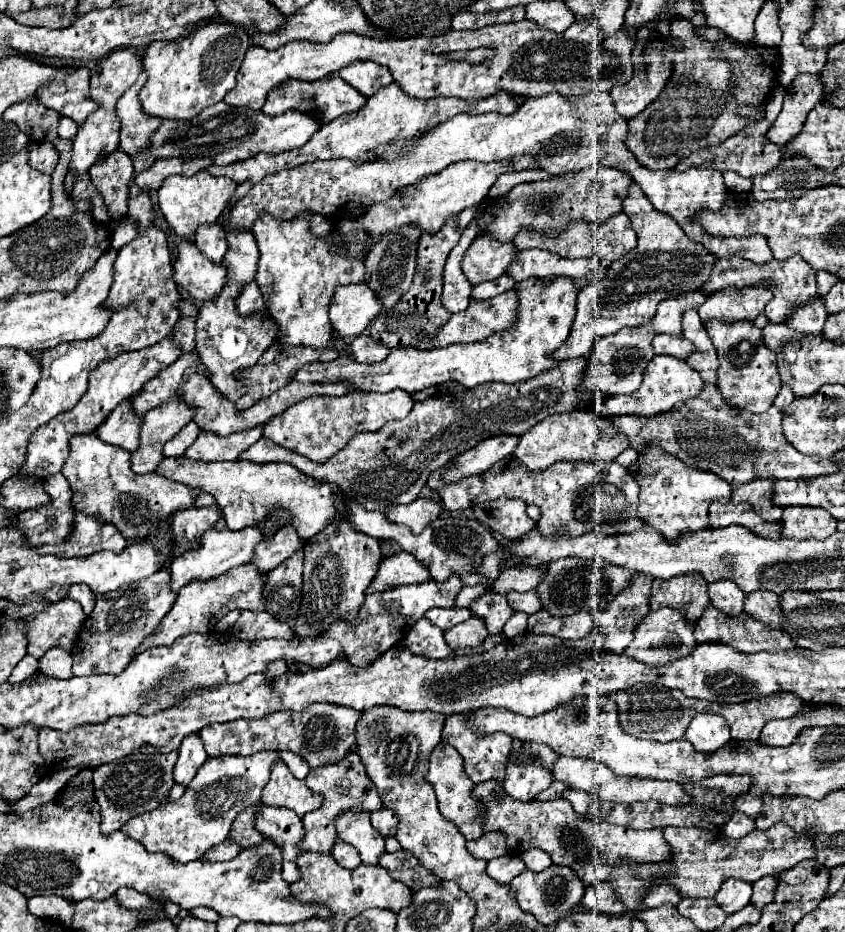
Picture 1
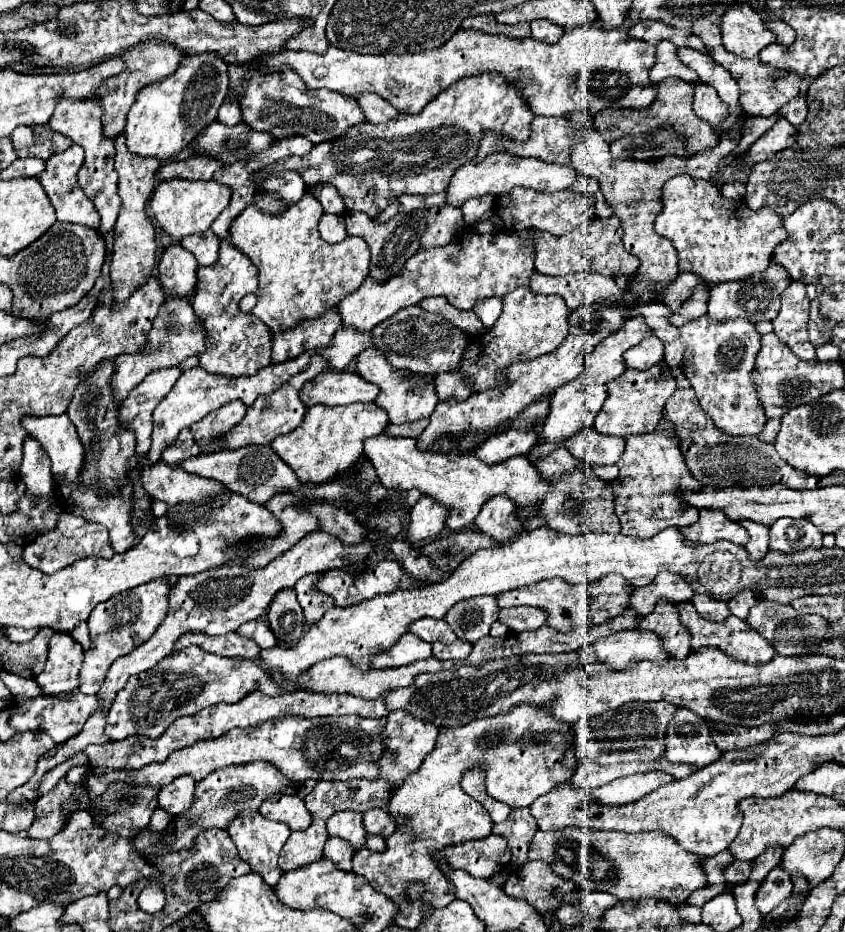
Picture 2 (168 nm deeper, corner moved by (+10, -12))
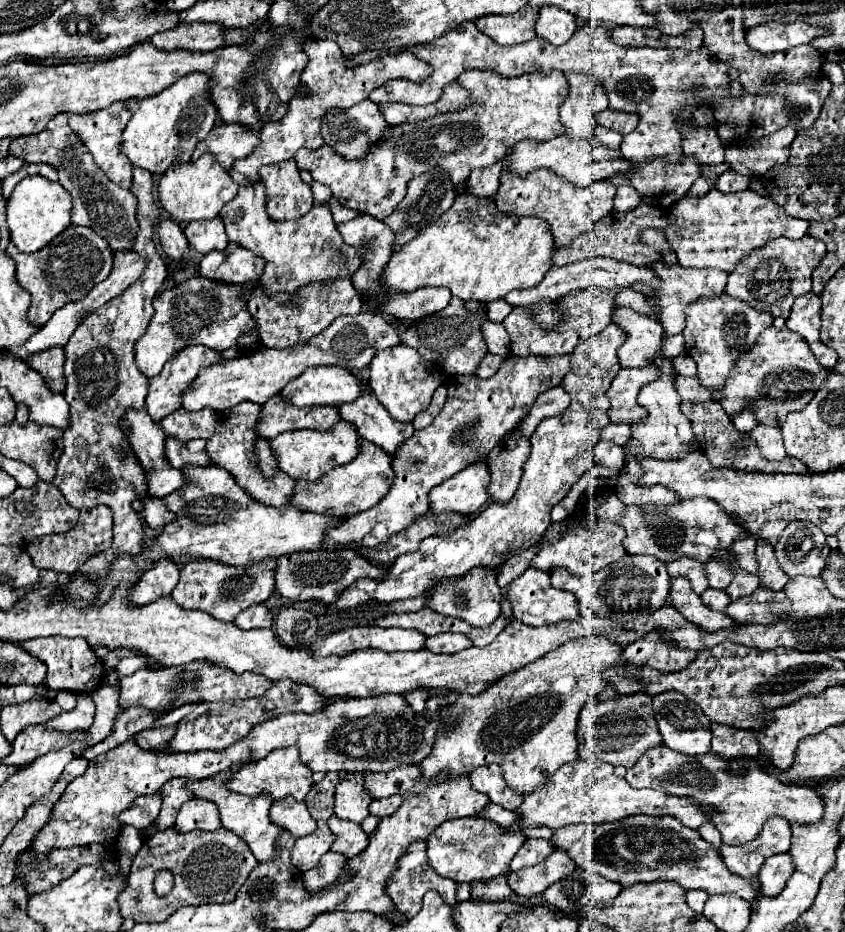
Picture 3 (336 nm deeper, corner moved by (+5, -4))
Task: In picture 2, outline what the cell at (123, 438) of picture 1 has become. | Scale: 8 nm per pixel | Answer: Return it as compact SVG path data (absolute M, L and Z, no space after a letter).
M161 368L151 372L125 400L121 406L121 422L123 426L131 428L137 436L135 456L131 458L131 468L137 468L139 456L147 454L151 446L151 432L153 432L153 410L161 402L163 396L169 394L177 378L183 374L181 368Z

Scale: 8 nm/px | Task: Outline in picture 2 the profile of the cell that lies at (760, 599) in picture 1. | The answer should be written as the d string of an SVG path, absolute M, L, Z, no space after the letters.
M739 590L739 592L727 602L727 606L729 606L729 610L731 610L733 616L739 616L739 618L745 620L747 614L749 614L749 608L751 608L755 602L757 602L757 598L753 596L751 590Z

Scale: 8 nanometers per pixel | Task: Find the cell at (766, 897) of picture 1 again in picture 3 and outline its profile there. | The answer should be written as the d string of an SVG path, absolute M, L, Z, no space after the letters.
M788 854L766 858L764 866L760 868L760 890L762 896L776 896L784 890L784 882L790 878L794 866Z

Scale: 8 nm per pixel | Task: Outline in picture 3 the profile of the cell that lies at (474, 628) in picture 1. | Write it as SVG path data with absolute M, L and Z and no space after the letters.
M436 634L426 640L426 648L434 654L456 654L468 646L472 646L472 642L464 634Z

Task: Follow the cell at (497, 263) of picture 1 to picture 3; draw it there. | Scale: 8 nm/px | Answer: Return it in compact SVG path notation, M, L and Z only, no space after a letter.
M464 192L454 200L448 212L444 212L434 224L420 230L414 240L410 240L404 248L392 254L392 258L380 274L382 292L378 296L370 296L366 304L372 312L380 312L384 300L392 298L394 294L414 292L422 286L444 286L452 292L452 296L458 296L460 300L478 300L486 304L504 298L510 290L538 286L550 268L552 246L554 238L550 226L544 220L500 214L492 200L480 200Z

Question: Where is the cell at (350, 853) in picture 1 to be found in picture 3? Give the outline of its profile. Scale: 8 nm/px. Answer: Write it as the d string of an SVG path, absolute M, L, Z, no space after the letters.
M332 816L328 820L328 826L336 834L336 840L332 844L334 852L344 854L346 858L354 858L368 846L368 834L360 828L360 824Z

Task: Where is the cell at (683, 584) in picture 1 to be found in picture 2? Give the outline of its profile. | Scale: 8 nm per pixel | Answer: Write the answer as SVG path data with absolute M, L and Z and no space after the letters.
M659 602L655 612L641 618L637 628L655 632L661 638L661 648L669 654L669 658L683 660L691 652L691 636L687 634L687 628L681 626L679 614L675 614L675 604Z

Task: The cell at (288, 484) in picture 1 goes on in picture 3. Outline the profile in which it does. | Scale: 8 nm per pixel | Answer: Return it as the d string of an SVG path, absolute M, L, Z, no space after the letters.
M128 410L128 412L124 414L122 428L128 430L128 438L130 438L132 450L134 450L134 454L138 456L138 460L140 460L144 472L146 472L146 478L148 478L148 494L150 494L150 496L164 498L164 496L172 494L174 490L178 490L180 486L186 484L184 472L172 468L172 464L166 460L166 454L164 454L166 434L164 434L164 430L162 430L158 424L152 422L152 418L148 416L146 410Z

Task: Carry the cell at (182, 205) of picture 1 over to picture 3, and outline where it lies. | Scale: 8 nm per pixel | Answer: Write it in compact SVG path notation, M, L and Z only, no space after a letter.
M202 154L196 162L168 168L158 182L158 194L160 204L172 216L172 220L176 222L210 220L216 218L222 206L238 194L238 184L210 154Z

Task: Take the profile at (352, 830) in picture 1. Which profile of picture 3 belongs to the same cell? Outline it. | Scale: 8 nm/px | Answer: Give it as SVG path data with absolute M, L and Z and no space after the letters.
M348 774L340 786L336 786L336 808L334 814L342 820L352 820L356 824L362 824L362 820L368 816L368 806L372 798L362 788L364 774Z

